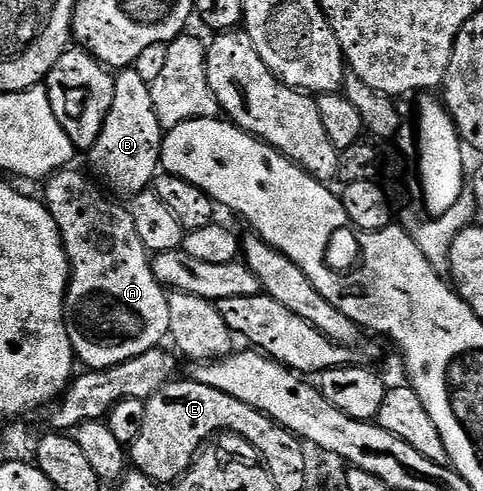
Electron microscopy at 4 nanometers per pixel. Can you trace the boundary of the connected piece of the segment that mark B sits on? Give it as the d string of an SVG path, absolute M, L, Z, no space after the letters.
M135 68L122 70L116 76L115 90L113 91L113 107L105 119L105 127L101 127L101 135L97 143L89 150L91 165L106 180L104 188L121 199L130 199L150 188L161 169L161 149L165 130L157 119L157 111L153 107L153 95L148 81L137 75Z

